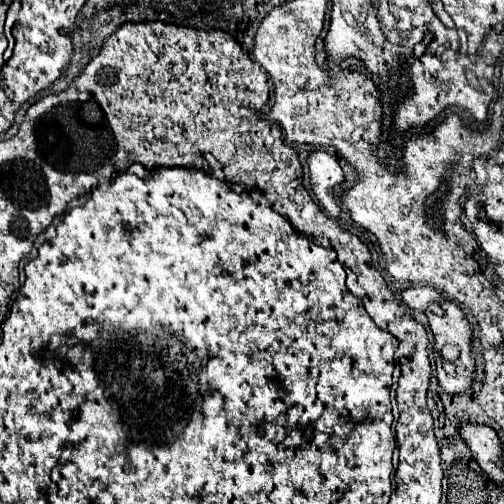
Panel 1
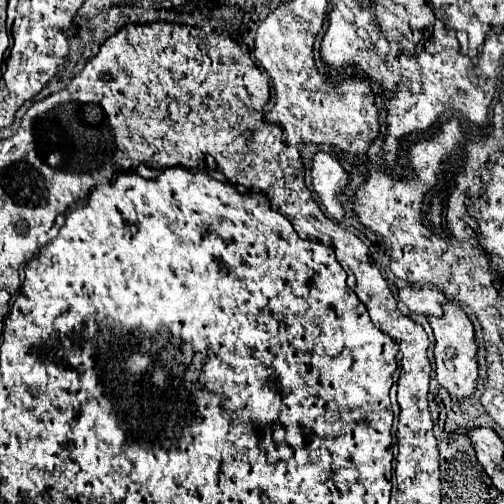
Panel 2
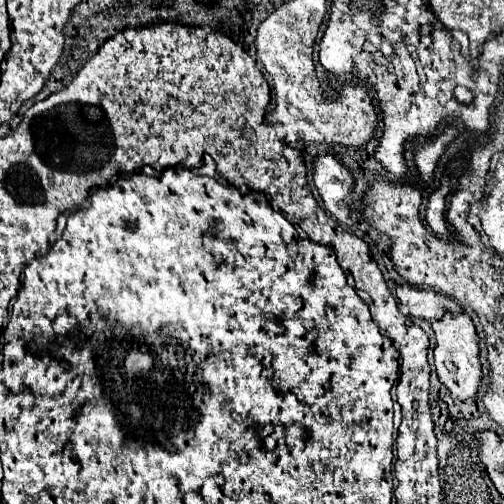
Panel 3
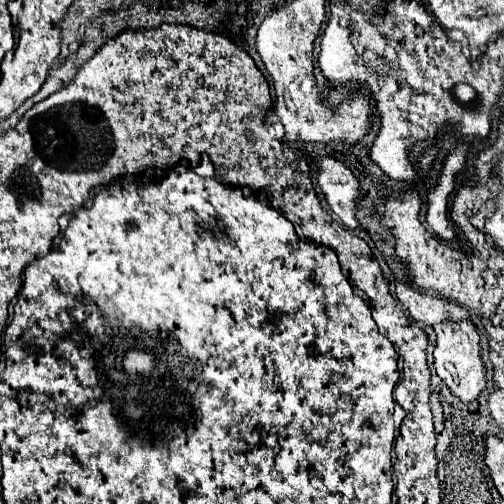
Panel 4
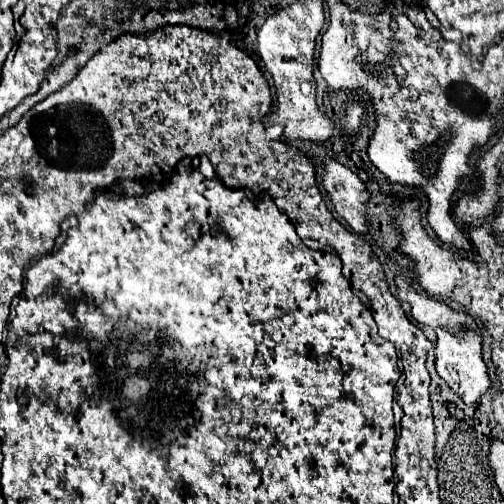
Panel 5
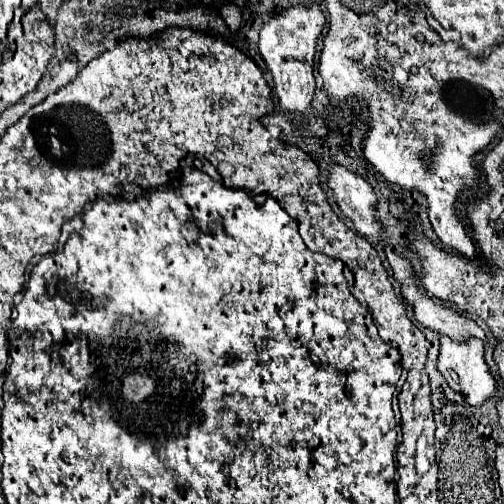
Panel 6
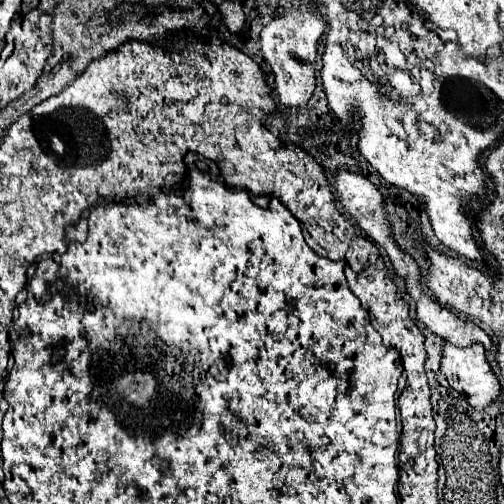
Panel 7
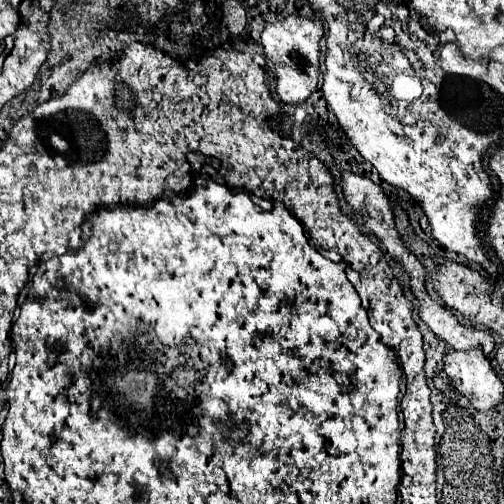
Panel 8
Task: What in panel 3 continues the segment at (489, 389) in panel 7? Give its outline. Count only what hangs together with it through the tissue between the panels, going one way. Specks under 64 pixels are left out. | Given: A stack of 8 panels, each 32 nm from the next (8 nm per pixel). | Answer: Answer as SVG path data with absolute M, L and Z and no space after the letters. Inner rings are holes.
M446 312L442 320L432 322L432 330L436 334L436 348L434 348L434 366L438 380L450 390L450 394L458 400L472 398L482 382L482 370L478 360L478 336L474 324L468 314L452 314Z

